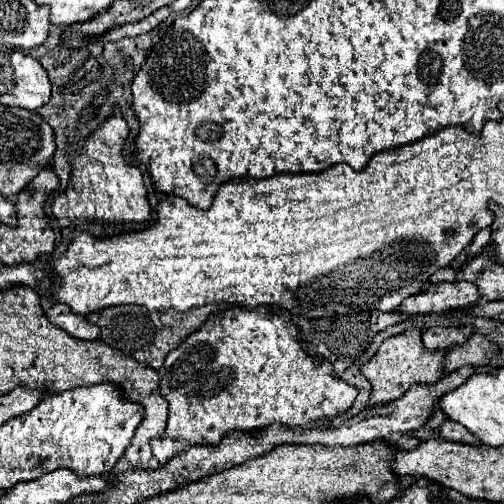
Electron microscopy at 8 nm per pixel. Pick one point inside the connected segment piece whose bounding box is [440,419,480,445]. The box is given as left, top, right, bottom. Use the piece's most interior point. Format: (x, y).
(451, 431)

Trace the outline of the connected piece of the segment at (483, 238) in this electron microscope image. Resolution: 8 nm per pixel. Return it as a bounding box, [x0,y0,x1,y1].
[468,227,490,257]

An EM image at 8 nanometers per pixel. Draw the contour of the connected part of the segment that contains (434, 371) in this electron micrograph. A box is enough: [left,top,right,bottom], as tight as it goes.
[362,329,446,405]

